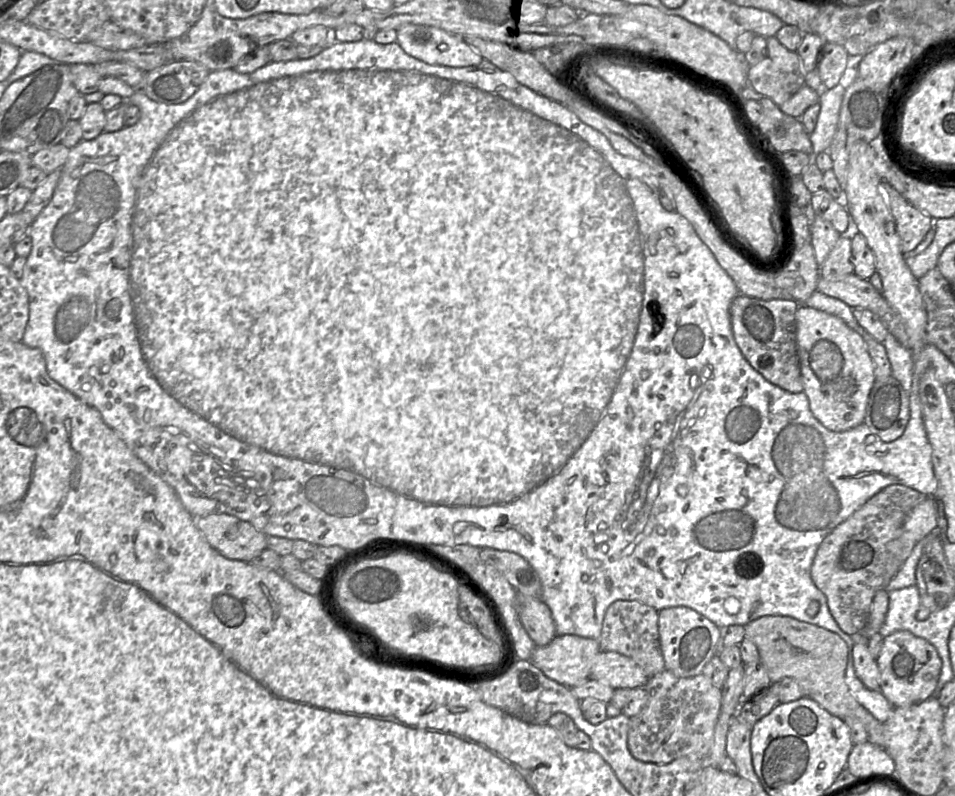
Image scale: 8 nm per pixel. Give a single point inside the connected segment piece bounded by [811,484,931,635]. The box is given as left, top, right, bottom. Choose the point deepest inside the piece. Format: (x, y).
(859, 557)

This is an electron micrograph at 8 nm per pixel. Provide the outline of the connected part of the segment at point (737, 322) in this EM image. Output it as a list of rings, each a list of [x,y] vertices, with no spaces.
[[[738,294],[730,305],[730,322],[733,338],[748,363],[768,382],[790,393],[803,392],[803,383],[796,351],[796,319],[799,307],[795,300],[761,300]]]

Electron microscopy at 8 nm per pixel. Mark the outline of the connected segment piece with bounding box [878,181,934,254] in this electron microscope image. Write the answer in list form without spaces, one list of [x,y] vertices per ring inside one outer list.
[[[886,181],[879,183],[878,192],[894,217],[902,253],[910,253],[933,227],[934,219],[910,204]]]

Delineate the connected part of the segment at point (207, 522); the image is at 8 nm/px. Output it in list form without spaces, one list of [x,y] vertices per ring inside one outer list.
[[[234,515],[195,516],[198,529],[207,542],[229,559],[252,561],[267,548],[267,535]]]

